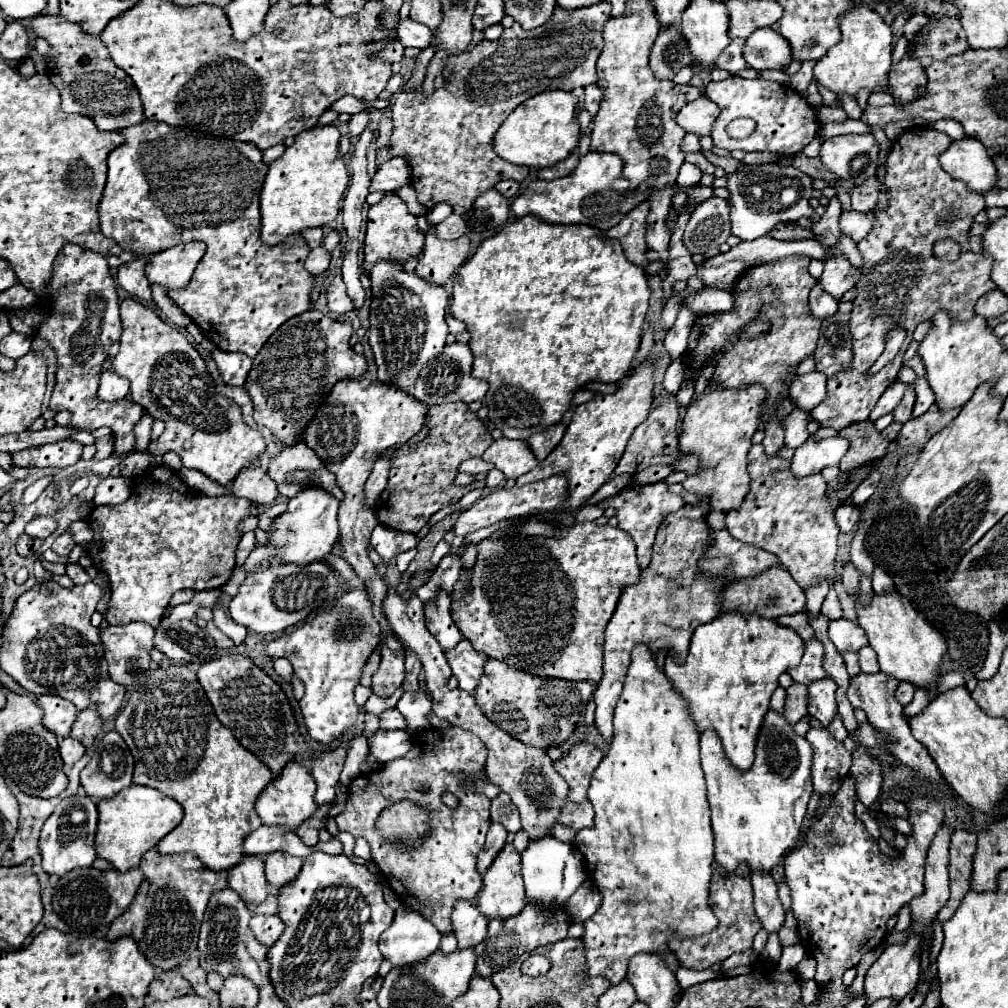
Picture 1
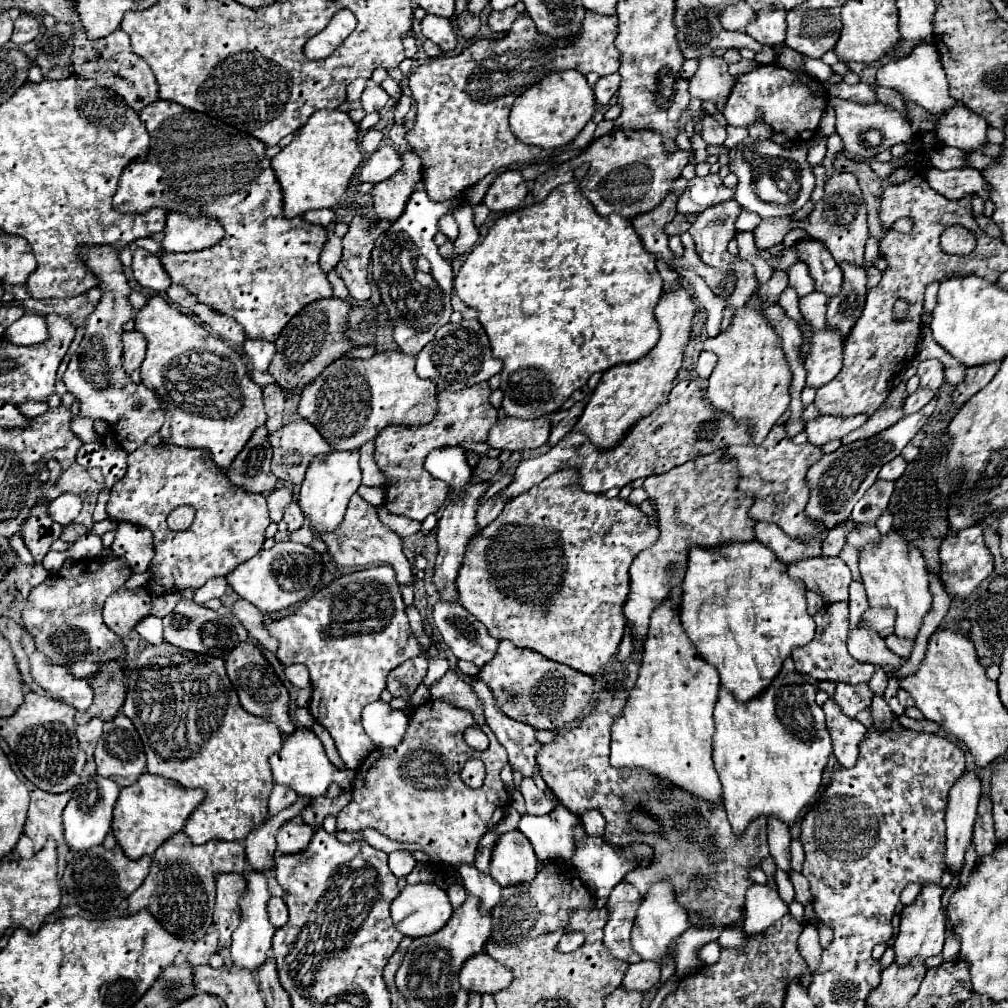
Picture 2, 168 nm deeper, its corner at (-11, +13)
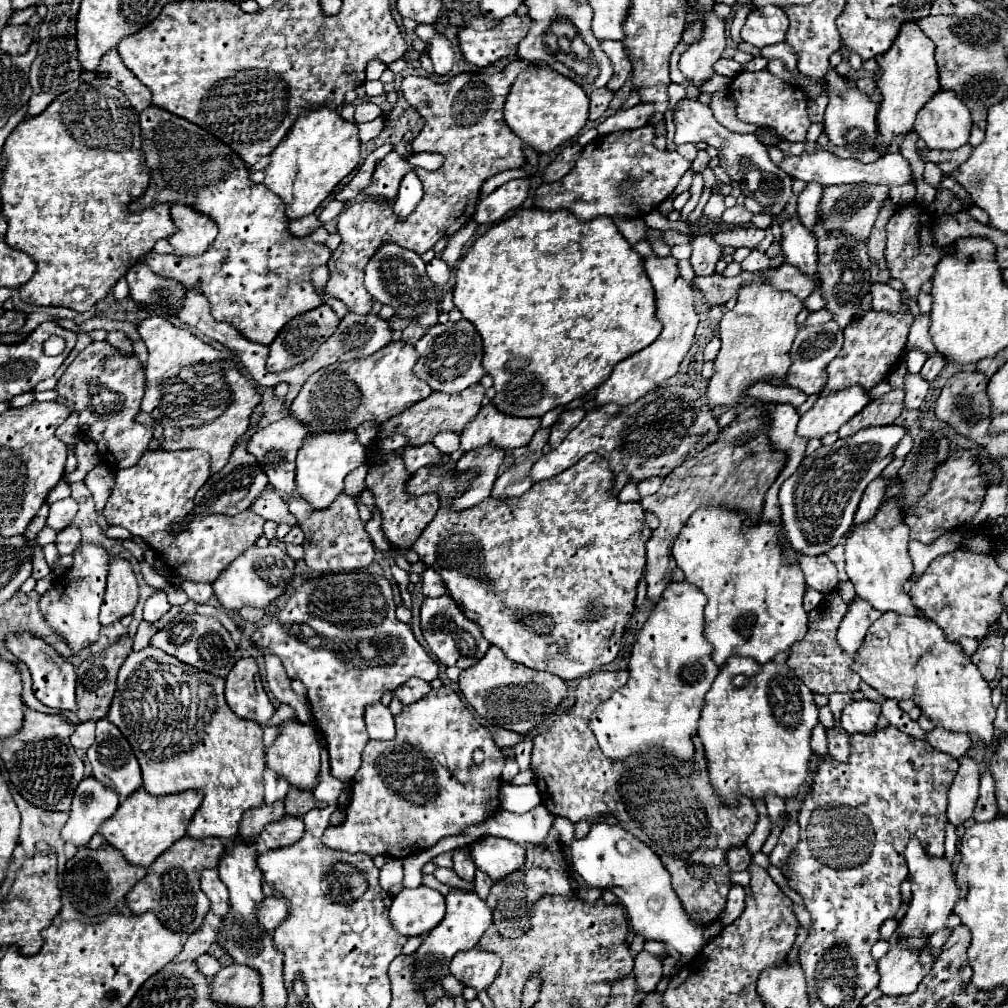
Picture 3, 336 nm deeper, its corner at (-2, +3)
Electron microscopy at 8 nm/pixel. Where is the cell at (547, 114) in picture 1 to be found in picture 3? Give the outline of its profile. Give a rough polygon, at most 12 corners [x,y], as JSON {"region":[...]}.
{"region":[[550,66],[522,72],[510,130],[552,152],[588,122],[588,94]]}

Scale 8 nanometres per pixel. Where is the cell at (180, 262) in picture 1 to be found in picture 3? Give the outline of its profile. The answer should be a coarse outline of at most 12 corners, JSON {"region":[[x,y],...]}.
{"region":[[172,204],[178,258],[202,256],[218,226],[190,206]]}

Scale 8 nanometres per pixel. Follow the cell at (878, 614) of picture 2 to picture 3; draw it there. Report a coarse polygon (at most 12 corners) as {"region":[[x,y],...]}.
{"region":[[884,612],[854,670],[992,744],[990,686],[924,616]]}

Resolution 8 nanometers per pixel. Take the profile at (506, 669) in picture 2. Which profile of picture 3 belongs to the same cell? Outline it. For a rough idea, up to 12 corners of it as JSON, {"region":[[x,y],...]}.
{"region":[[496,646],[460,674],[468,704],[520,734],[568,696],[562,678]]}

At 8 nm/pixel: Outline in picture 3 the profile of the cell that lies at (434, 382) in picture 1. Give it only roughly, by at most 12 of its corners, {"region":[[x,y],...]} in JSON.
{"region":[[464,318],[428,328],[414,374],[462,392],[486,374],[482,338]]}

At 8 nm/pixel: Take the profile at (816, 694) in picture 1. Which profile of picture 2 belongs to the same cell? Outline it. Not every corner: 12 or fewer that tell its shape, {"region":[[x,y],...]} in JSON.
{"region":[[837,684],[839,708],[855,718],[871,706],[873,690],[867,684]]}

